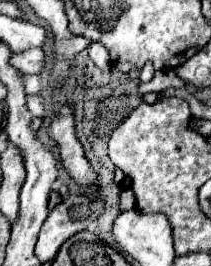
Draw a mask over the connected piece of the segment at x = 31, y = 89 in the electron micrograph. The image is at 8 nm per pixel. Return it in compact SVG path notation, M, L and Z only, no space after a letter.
M26 75L24 83L26 83L26 93L28 95L38 95L42 91L42 81L40 81L38 75Z

